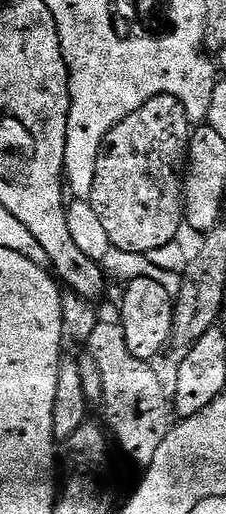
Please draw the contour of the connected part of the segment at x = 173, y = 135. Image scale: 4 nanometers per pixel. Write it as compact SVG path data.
M155 96L119 121L104 140L88 196L113 249L147 254L166 247L185 228L184 174L192 122L176 96Z

